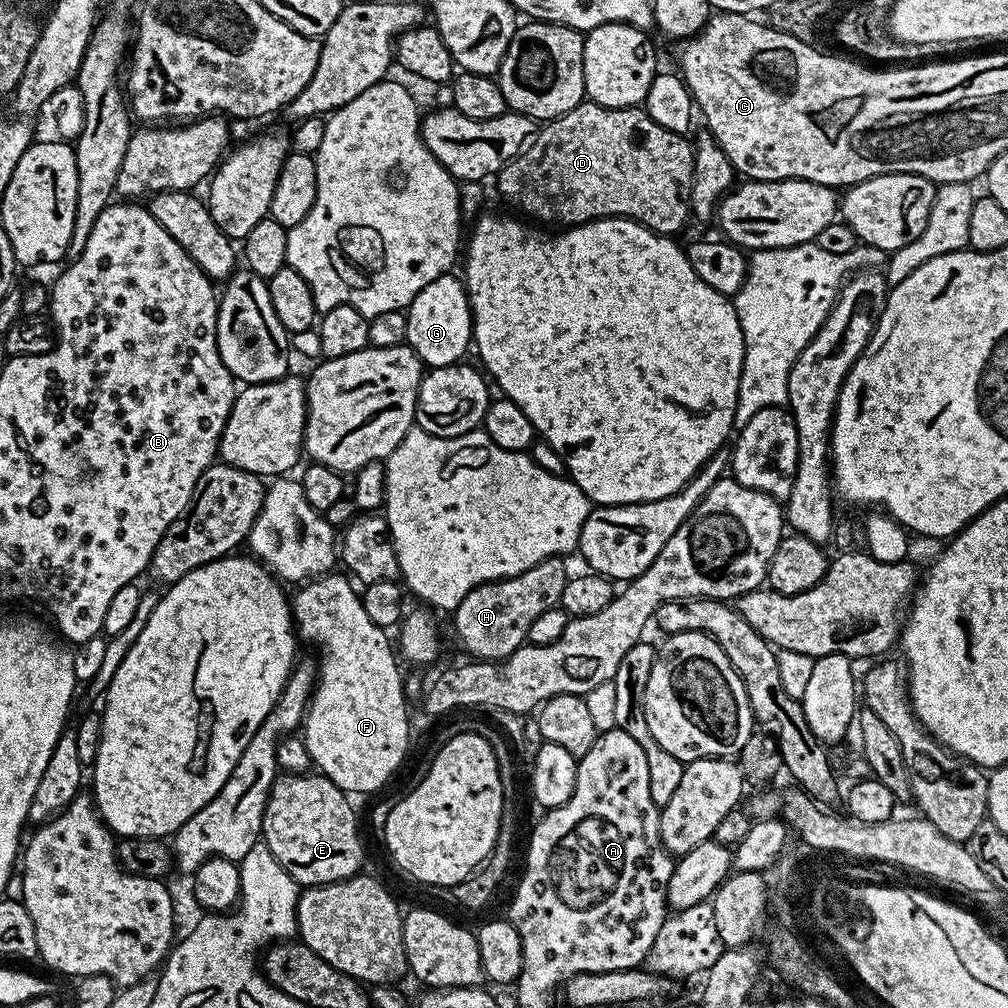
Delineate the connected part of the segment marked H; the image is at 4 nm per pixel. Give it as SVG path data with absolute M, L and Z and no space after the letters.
M550 556L517 576L507 576L505 580L492 580L489 584L479 584L454 609L456 632L469 652L469 657L480 662L499 662L513 656L520 645L528 640L530 626L547 608L555 608L560 603L562 590L567 586L570 572L564 569L560 556Z

